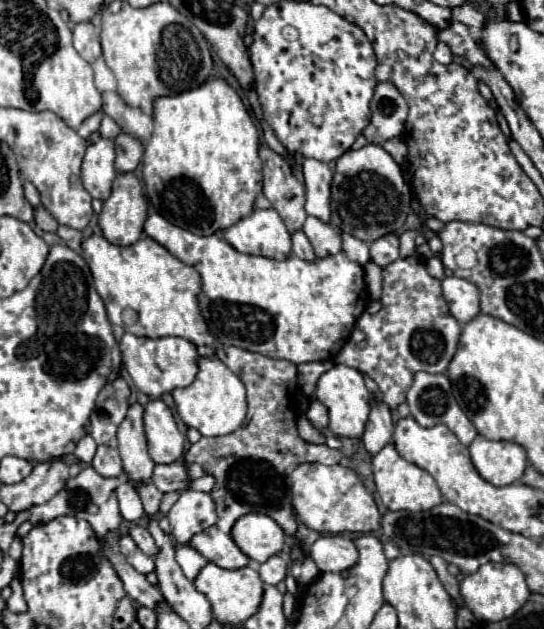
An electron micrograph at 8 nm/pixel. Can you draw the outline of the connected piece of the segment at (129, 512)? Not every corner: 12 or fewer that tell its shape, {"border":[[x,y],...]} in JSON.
{"border":[[128,481],[118,485],[120,515],[138,521],[144,515],[140,495]]}

